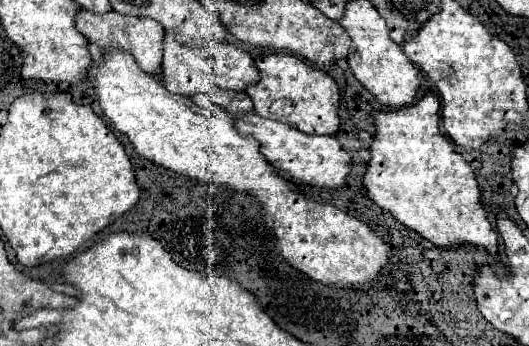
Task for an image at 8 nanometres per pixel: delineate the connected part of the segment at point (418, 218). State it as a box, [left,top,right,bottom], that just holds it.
[363,90,497,254]

